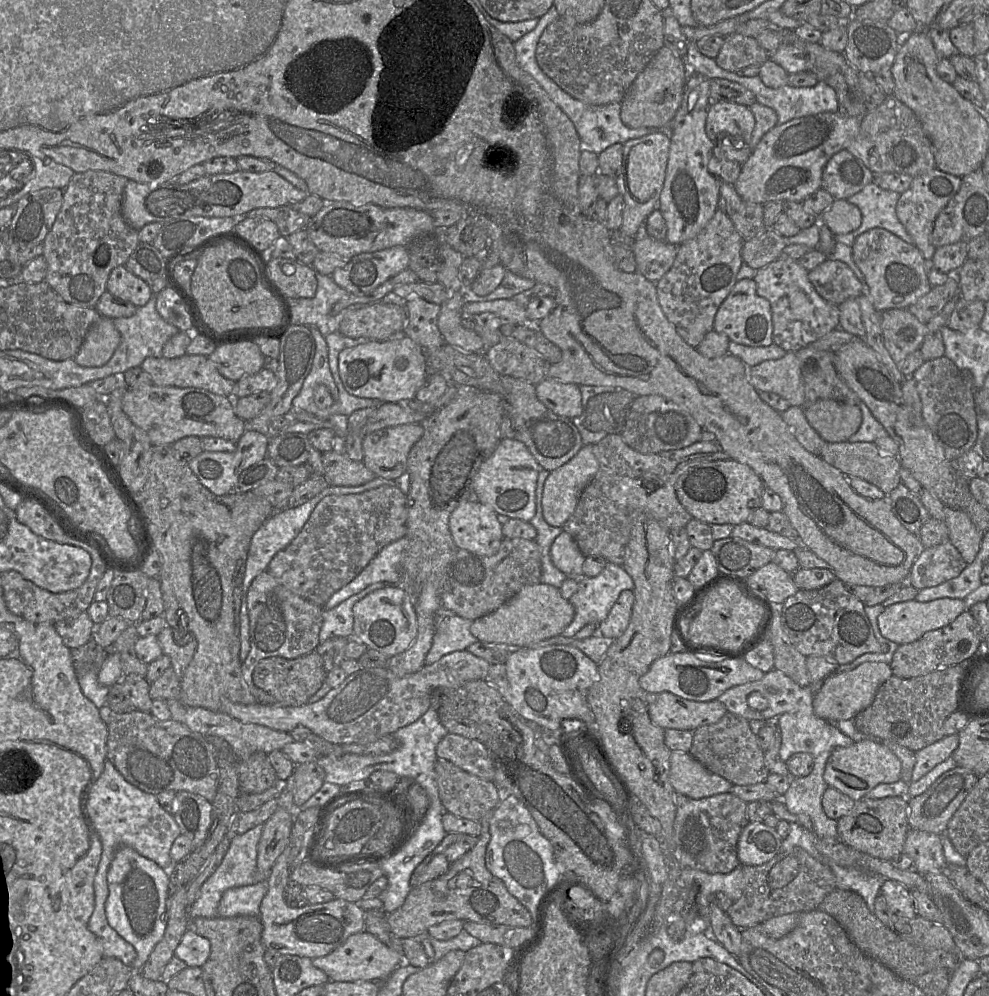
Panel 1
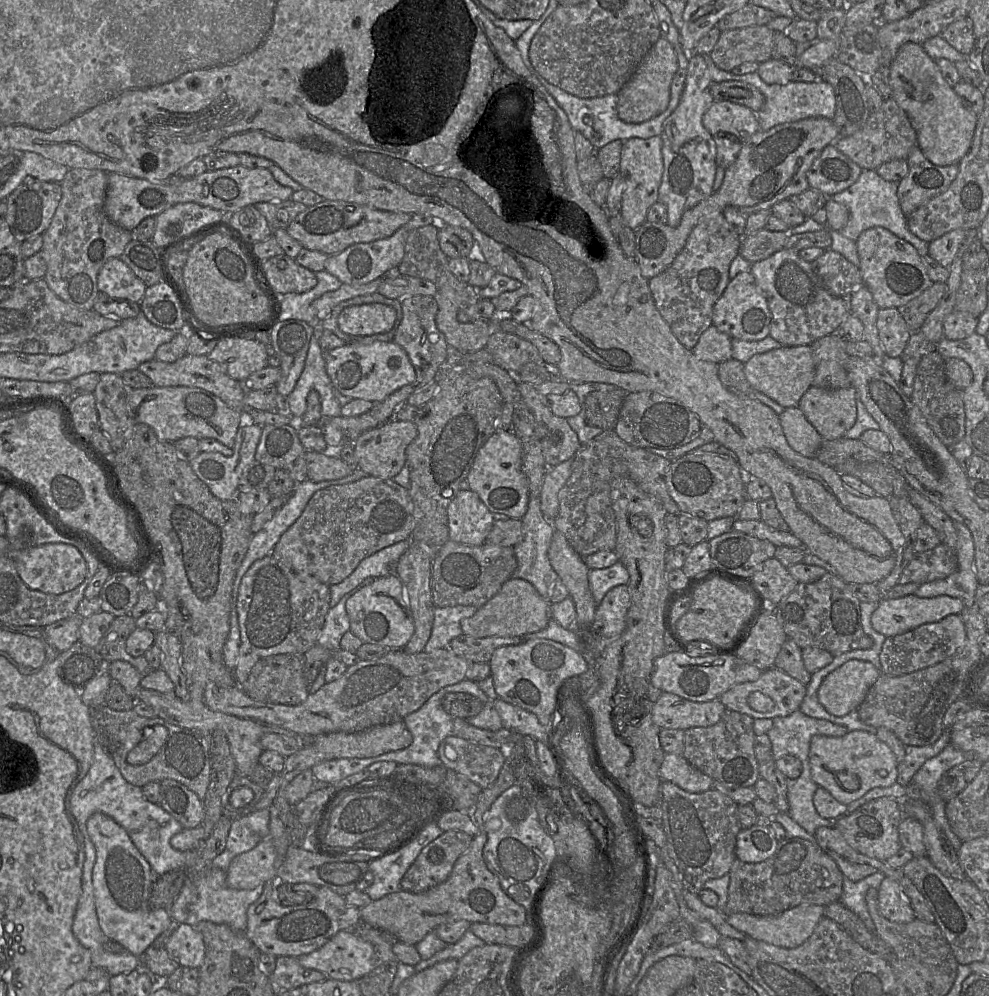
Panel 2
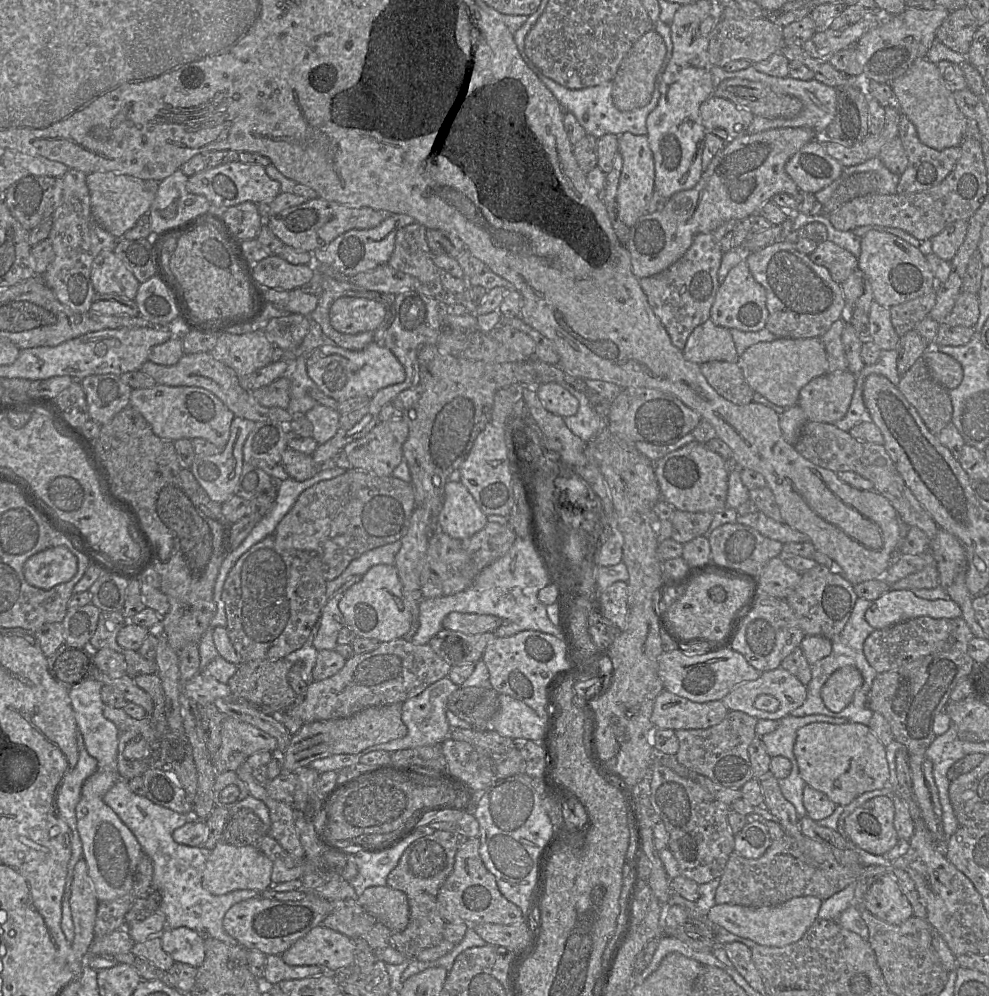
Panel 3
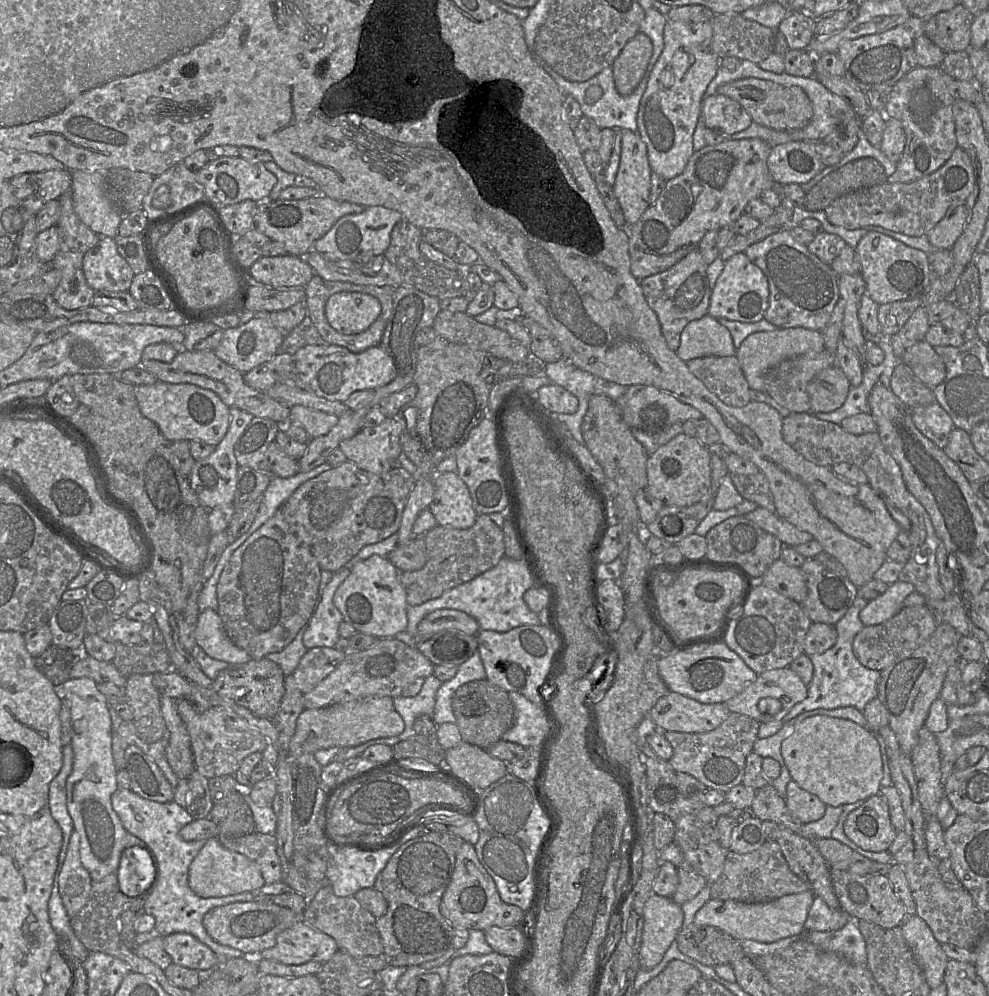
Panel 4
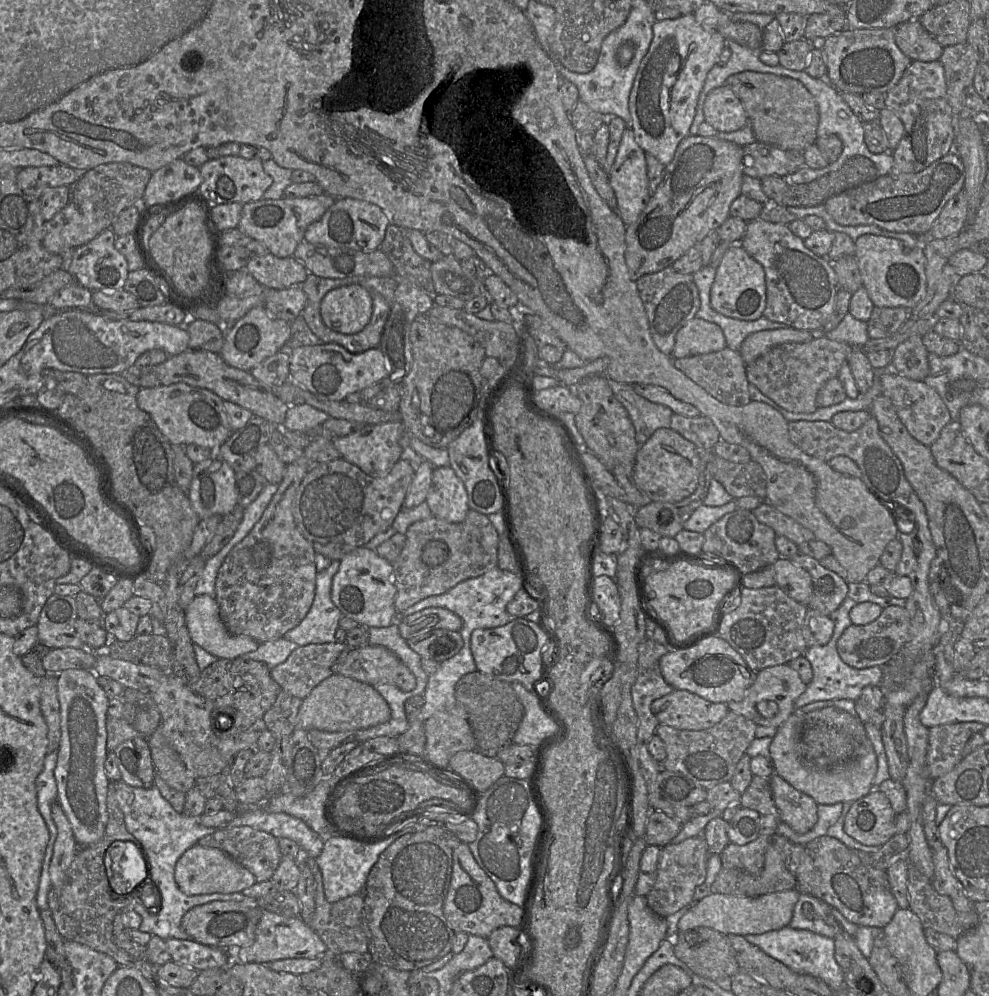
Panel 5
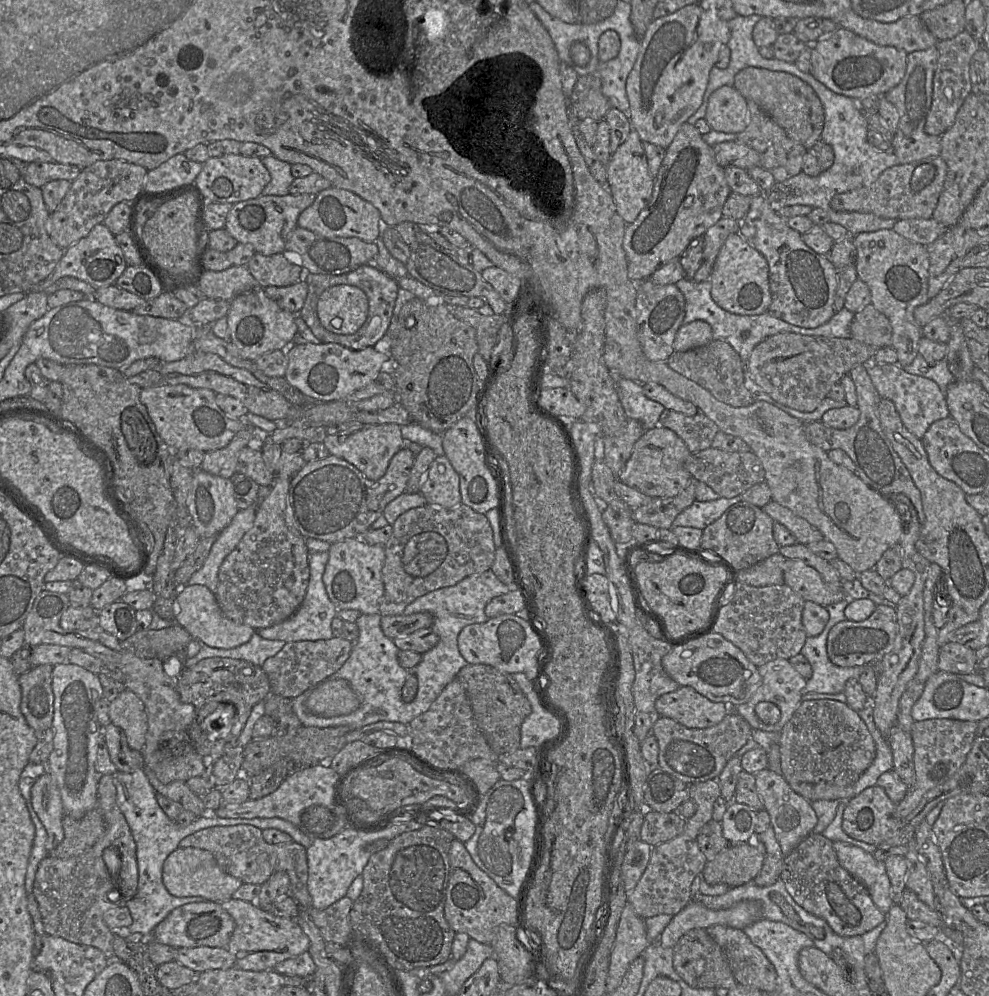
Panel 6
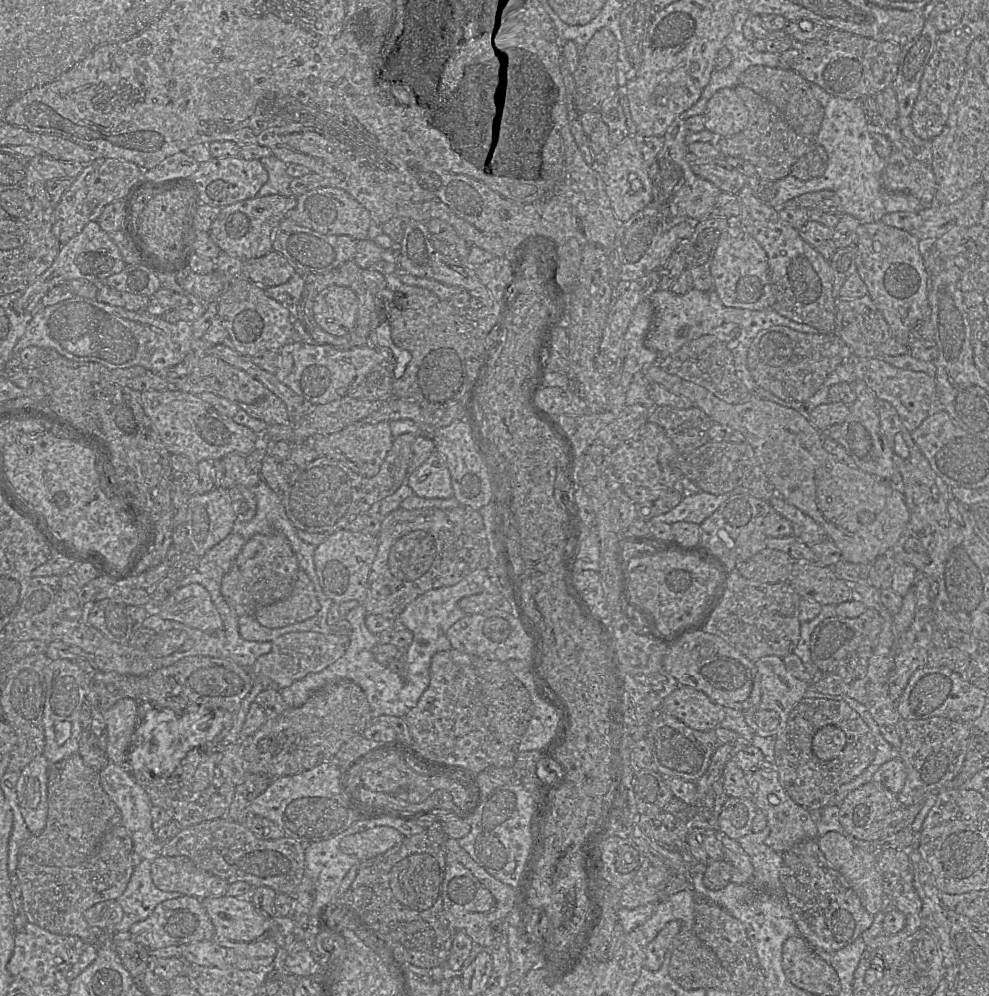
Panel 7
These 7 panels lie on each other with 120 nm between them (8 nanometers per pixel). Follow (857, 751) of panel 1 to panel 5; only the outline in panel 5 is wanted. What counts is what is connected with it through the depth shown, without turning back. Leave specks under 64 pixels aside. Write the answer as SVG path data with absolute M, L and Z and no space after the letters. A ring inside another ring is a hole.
M799 709L778 727L770 745L770 758L777 774L798 791L812 797L818 805L855 802L873 790L873 779L877 773L877 756L867 738L867 749L854 758L830 768L809 765L801 756L801 738L804 730L804 716Z

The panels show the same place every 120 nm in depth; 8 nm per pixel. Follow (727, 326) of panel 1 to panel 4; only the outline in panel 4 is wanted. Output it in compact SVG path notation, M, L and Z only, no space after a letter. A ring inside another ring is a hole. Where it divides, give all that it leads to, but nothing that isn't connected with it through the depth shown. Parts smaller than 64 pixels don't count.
M744 253L734 254L727 259L712 288L708 314L715 319L725 318L743 323L755 323L764 318L768 306L769 286L762 270Z

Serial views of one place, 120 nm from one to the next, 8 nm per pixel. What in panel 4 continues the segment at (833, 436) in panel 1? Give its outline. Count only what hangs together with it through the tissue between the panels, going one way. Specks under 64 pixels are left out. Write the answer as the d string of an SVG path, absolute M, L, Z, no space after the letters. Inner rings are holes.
M837 365L820 371L808 385L809 413L837 410L844 404L851 387L848 378Z

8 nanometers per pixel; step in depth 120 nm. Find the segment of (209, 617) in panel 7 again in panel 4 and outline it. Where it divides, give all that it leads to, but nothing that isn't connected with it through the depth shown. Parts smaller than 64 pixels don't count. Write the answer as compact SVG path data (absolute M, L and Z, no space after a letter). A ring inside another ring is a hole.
M211 608L199 614L195 639L197 646L213 659L229 664L243 664L252 659L245 650L230 640L218 612Z

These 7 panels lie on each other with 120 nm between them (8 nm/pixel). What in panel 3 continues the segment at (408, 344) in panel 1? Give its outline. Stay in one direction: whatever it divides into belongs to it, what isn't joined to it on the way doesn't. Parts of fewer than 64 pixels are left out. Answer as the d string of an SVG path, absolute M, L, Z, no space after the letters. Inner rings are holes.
M373 342L362 350L347 350L339 346L321 346L306 358L309 377L327 396L338 402L357 396L373 397L379 390L402 383L406 372L394 353L382 343Z

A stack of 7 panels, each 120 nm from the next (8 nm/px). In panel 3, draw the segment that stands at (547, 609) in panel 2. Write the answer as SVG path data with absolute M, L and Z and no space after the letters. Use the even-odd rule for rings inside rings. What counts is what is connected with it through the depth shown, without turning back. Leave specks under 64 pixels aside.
M451 612L443 620L443 628L474 635L494 632L502 623L501 618L490 614Z

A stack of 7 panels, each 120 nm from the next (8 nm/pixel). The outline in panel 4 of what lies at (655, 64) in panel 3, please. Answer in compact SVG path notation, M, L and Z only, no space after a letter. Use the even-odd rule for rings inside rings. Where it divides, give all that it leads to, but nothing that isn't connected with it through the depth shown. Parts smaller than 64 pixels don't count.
M638 32L623 47L613 63L613 76L617 91L623 96L634 92L642 80L653 54L653 43Z

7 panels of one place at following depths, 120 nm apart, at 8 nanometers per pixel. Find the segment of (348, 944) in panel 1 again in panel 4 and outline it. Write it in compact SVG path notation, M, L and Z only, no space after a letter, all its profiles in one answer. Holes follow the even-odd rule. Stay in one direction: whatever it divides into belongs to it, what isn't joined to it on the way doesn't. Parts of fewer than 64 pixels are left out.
M301 921L282 931L277 936L276 944L272 948L263 950L257 955L252 955L252 957L254 957L257 963L261 959L268 959L285 965L301 965L312 961L324 964L328 962L337 951L338 946L332 937Z

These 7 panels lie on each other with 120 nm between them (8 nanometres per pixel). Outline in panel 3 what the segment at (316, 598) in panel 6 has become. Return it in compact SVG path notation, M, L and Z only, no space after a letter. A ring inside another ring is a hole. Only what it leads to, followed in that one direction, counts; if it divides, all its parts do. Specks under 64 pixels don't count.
M362 575L351 576L336 592L328 599L321 611L319 629L313 640L313 646L318 650L334 650L337 644L337 637L345 624L345 619L338 604L345 592L355 583L360 581Z

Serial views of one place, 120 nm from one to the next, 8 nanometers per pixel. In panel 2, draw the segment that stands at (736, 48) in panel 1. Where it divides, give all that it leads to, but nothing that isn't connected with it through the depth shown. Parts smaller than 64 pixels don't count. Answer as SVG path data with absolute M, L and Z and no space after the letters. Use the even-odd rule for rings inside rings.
M767 25L722 31L709 56L724 71L731 71L746 62L767 61L772 58L774 34Z

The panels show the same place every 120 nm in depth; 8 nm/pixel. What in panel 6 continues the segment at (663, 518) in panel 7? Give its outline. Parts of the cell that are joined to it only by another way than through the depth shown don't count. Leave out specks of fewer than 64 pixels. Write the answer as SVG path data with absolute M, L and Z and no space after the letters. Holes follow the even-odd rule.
M741 495L704 502L695 500L675 518L672 527L693 527L703 530L720 518L730 506L738 503L740 498Z

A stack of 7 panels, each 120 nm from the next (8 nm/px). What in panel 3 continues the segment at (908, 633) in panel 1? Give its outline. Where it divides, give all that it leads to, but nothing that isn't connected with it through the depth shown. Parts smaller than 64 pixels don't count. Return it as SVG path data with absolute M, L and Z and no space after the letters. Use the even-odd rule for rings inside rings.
M903 589L888 591L880 598L873 601L865 613L867 623L875 630L884 629L897 623L921 616L929 616L935 619L954 619L961 617L962 611L959 605L951 599L926 600L917 597L911 590Z

